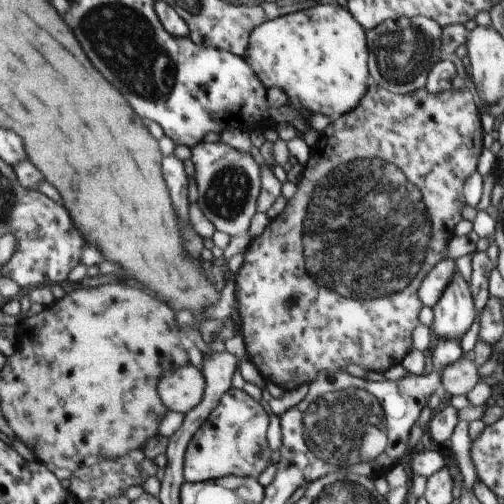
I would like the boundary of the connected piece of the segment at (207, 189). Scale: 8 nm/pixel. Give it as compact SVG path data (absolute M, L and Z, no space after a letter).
M202 141L190 148L189 159L194 166L193 176L198 190L196 205L205 215L205 218L211 222L215 230L225 232L230 237L245 233L251 216L255 214L255 198L259 194L259 168L253 162L251 154L239 152L220 141L213 144Z

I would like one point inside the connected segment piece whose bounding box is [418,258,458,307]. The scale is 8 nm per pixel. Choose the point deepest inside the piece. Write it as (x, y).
(430, 289)

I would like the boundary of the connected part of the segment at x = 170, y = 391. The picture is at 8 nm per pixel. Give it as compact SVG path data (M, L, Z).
M190 364L166 371L158 380L158 395L167 410L185 414L197 407L205 394L202 371Z

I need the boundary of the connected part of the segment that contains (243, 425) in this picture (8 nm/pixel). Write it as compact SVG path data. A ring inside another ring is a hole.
M229 387L219 399L217 406L211 410L207 418L200 424L200 428L189 439L182 458L182 475L185 481L201 483L202 480L222 478L227 475L236 477L251 477L257 479L259 474L269 464L269 446L265 440L267 432L267 414L265 410L243 390Z

